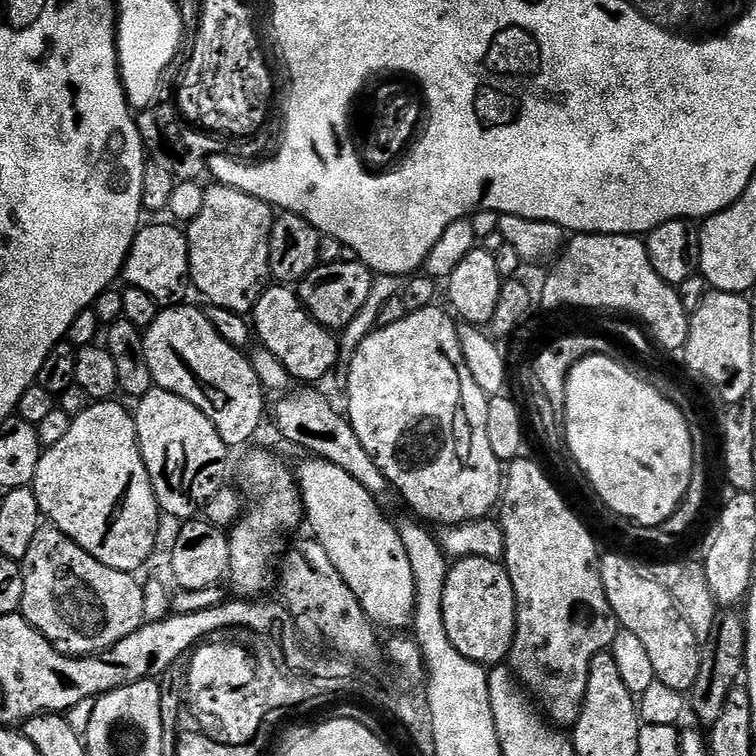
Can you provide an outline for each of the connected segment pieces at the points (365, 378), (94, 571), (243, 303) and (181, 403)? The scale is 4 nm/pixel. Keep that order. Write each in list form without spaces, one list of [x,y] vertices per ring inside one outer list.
[[[439,306],[423,308],[401,315],[401,320],[384,329],[373,330],[351,353],[348,364],[346,415],[358,442],[374,458],[389,485],[395,491],[397,488],[401,498],[417,512],[415,515],[435,526],[485,519],[491,513],[488,511],[499,505],[502,495],[502,461],[490,450],[486,435],[489,397],[470,376],[459,346],[457,321],[445,312]]]
[[[41,526],[34,534],[34,540],[30,542],[30,548],[26,550],[22,561],[21,576],[22,600],[19,611],[50,643],[56,645],[56,649],[58,649],[63,656],[94,656],[98,652],[105,652],[107,648],[113,648],[115,644],[122,642],[122,638],[134,634],[134,630],[138,630],[141,624],[145,623],[146,619],[143,610],[144,584],[141,583],[141,581],[136,581],[137,577],[131,572],[114,570],[110,566],[98,562],[98,558],[86,554],[86,550],[82,550],[82,546],[78,546],[70,537],[66,534],[62,534],[54,527]]]
[[[213,183],[204,189],[202,210],[186,228],[188,238],[188,274],[191,283],[214,308],[241,314],[251,313],[260,297],[268,271],[268,239],[274,209],[229,184]]]
[[[153,386],[146,395],[139,397],[137,404],[140,405],[134,408],[136,437],[160,511],[187,522],[222,487],[220,479],[224,476],[224,463],[230,449],[222,442],[210,418],[190,402],[178,398],[178,394]]]

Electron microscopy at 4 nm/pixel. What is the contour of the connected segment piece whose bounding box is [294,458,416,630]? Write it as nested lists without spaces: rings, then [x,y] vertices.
[[[304,458],[300,464],[300,469],[295,469],[294,475],[296,483],[300,489],[300,497],[304,503],[304,514],[306,517],[307,527],[312,527],[311,535],[314,539],[321,544],[322,549],[326,550],[327,557],[331,562],[334,562],[335,569],[338,573],[342,574],[342,579],[346,582],[346,585],[350,586],[354,595],[358,598],[358,602],[361,603],[362,610],[368,615],[369,620],[381,629],[384,628],[396,628],[392,630],[404,630],[412,623],[412,614],[416,610],[416,591],[414,590],[414,570],[410,570],[410,558],[406,558],[406,549],[402,547],[402,538],[398,538],[398,530],[395,523],[390,519],[387,520],[384,517],[384,512],[380,509],[381,501],[377,497],[370,494],[370,490],[366,490],[366,486],[362,486],[362,482],[358,482],[354,478],[350,478],[350,474],[346,474],[346,470],[342,470],[342,466],[334,466],[334,462],[326,462],[319,458]]]

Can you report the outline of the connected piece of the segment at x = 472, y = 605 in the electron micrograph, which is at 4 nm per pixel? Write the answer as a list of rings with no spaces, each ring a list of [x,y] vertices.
[[[459,557],[446,574],[446,586],[442,590],[442,618],[446,622],[446,634],[450,634],[450,642],[454,642],[454,650],[458,650],[458,654],[485,666],[503,665],[512,655],[512,643],[516,637],[516,599],[508,569],[500,560]]]

